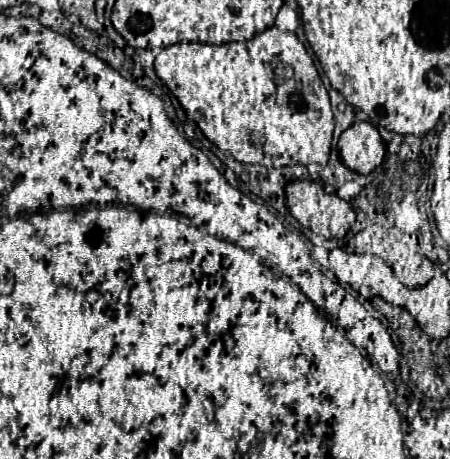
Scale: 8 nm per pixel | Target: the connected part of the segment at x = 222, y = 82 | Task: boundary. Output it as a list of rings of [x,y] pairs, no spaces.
[[[270,26],[248,42],[172,44],[156,54],[154,68],[158,78],[176,94],[188,116],[202,128],[204,136],[220,150],[228,150],[234,160],[244,164],[264,164],[266,168],[328,162],[334,114],[314,62],[294,34]]]

